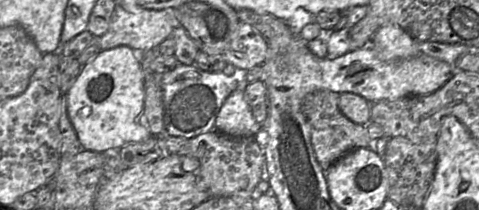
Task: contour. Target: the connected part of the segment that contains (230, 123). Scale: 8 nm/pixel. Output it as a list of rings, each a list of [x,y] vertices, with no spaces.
[[[241,74],[240,86],[224,101],[217,114],[214,130],[234,137],[254,137],[259,133],[260,125],[254,119],[245,100],[245,84],[247,83]]]

